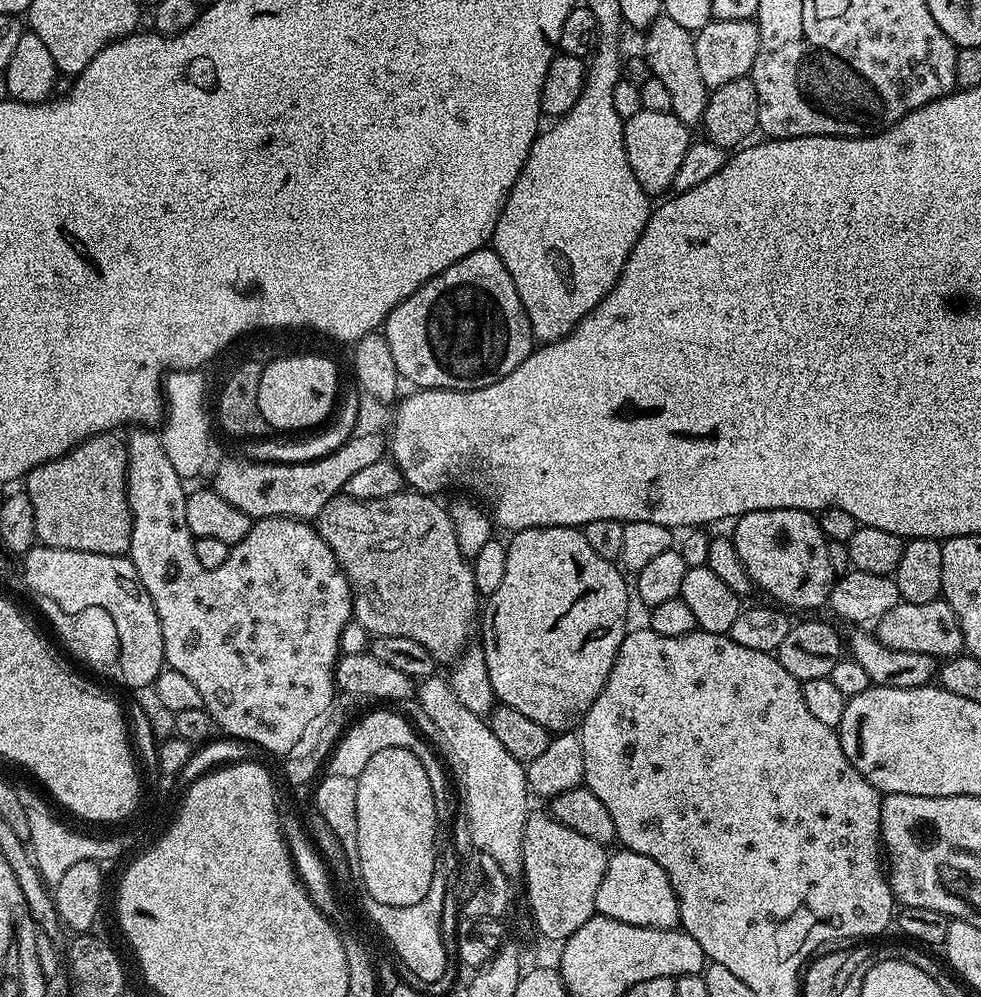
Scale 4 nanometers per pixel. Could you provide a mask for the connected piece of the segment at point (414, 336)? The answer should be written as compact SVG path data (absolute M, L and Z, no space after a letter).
M491 246L474 250L474 254L466 254L466 258L454 262L454 266L442 270L442 274L431 276L419 290L414 294L410 294L410 298L406 298L388 315L387 320L382 325L382 335L384 335L386 342L390 346L390 354L394 354L394 366L398 366L401 377L407 383L409 380L410 383L416 384L412 386L417 389L449 388L455 392L465 392L466 390L485 388L502 378L506 378L506 374L510 374L510 370L517 368L534 351L532 327L526 318L526 310L522 306L522 298L518 298L518 290L514 286L514 278L510 278L510 270L506 270L506 266L502 266L502 258L498 258L496 249Z

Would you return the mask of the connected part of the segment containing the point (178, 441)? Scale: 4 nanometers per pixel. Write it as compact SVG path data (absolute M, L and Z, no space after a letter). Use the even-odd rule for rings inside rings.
M172 370L164 377L162 385L162 425L164 429L159 429L158 435L162 442L162 450L166 450L166 458L170 458L174 470L176 470L183 480L198 475L204 463L208 460L208 447L212 444L213 421L208 421L208 404L204 401L204 375L200 370Z

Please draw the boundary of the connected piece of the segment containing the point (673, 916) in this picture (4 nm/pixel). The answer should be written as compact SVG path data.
M619 850L608 857L606 874L602 874L602 886L598 886L596 911L618 922L643 928L674 928L680 922L680 907L674 894L674 886L662 866L654 858L646 858L637 852Z

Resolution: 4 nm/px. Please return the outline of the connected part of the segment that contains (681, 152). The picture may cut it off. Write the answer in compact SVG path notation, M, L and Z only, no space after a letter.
M643 108L634 114L634 118L624 121L626 158L630 162L630 170L634 170L634 178L638 178L638 186L642 186L649 197L663 197L672 188L674 174L678 174L678 166L682 166L682 158L686 158L690 143L688 132L689 125L683 124L673 112Z

